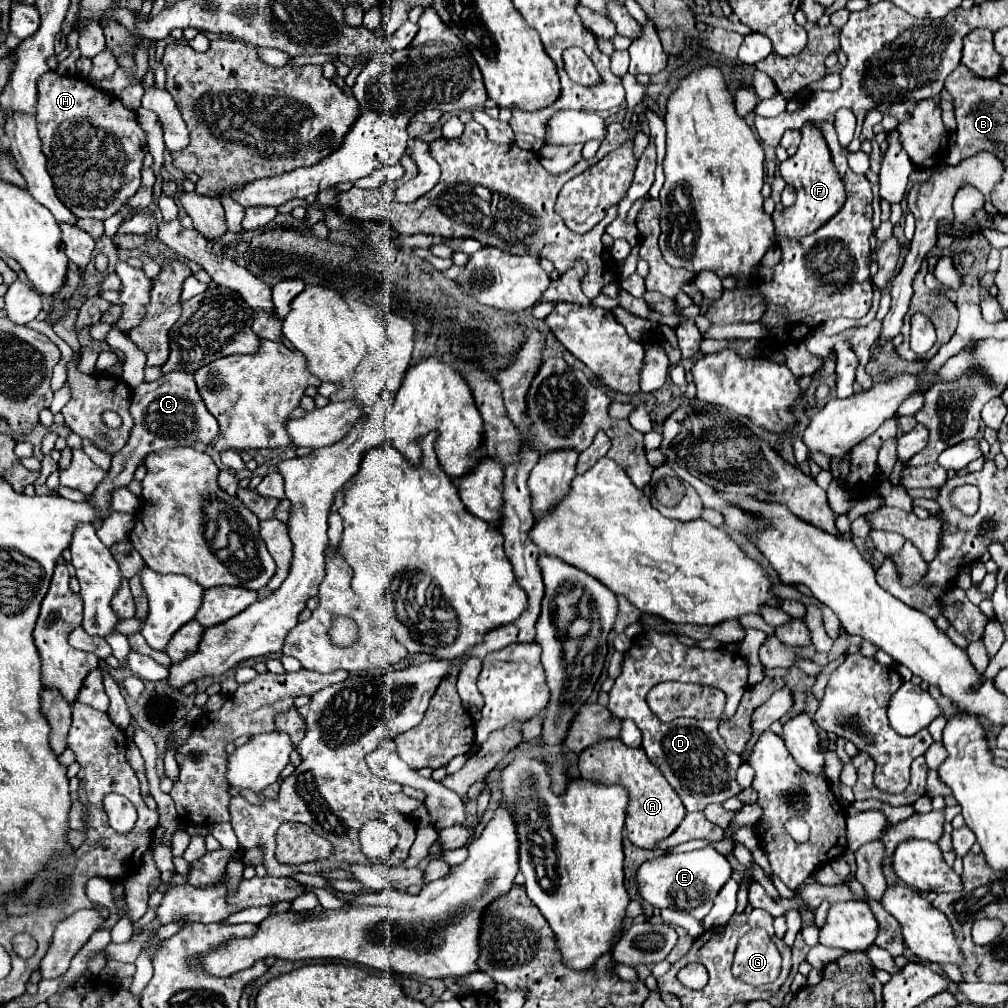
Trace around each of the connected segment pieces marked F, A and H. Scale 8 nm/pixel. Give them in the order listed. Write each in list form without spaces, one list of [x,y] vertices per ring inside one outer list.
[[[805,124],[801,128],[801,144],[797,148],[797,154],[781,162],[779,172],[787,184],[797,188],[797,202],[787,210],[777,206],[773,212],[775,232],[779,236],[807,236],[823,226],[831,216],[835,216],[845,204],[845,188],[841,176],[835,172],[835,164],[831,164],[831,154],[827,152],[823,134],[819,132],[819,128],[811,128],[811,124]]]
[[[607,738],[595,742],[591,748],[585,748],[579,754],[579,772],[583,778],[595,778],[605,782],[623,784],[629,792],[629,808],[627,808],[627,836],[635,846],[653,848],[655,842],[667,838],[683,820],[685,808],[679,804],[679,796],[671,792],[671,784],[663,780],[663,774],[647,760],[647,754],[641,748],[627,746],[619,738]]]
[[[53,70],[45,72],[39,82],[39,100],[37,100],[37,128],[43,142],[43,152],[47,156],[47,172],[53,178],[55,192],[59,200],[77,216],[77,218],[97,218],[107,220],[117,214],[125,202],[141,186],[141,164],[147,152],[147,134],[137,120],[137,112],[121,104],[119,98],[113,98],[105,92],[91,88],[81,76],[59,76]]]

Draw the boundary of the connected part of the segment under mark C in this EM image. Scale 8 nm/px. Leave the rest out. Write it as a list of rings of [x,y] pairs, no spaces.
[[[169,372],[167,376],[161,376],[155,382],[141,382],[133,390],[133,402],[131,402],[131,418],[135,422],[131,430],[131,438],[125,444],[125,448],[113,456],[111,468],[107,472],[107,480],[95,488],[95,492],[89,496],[93,508],[107,518],[111,508],[111,492],[117,488],[117,484],[131,484],[133,472],[139,466],[139,462],[151,454],[161,452],[167,448],[179,448],[179,446],[195,446],[197,442],[203,442],[205,446],[211,446],[211,440],[219,434],[219,422],[211,412],[207,412],[193,374],[189,372]]]

